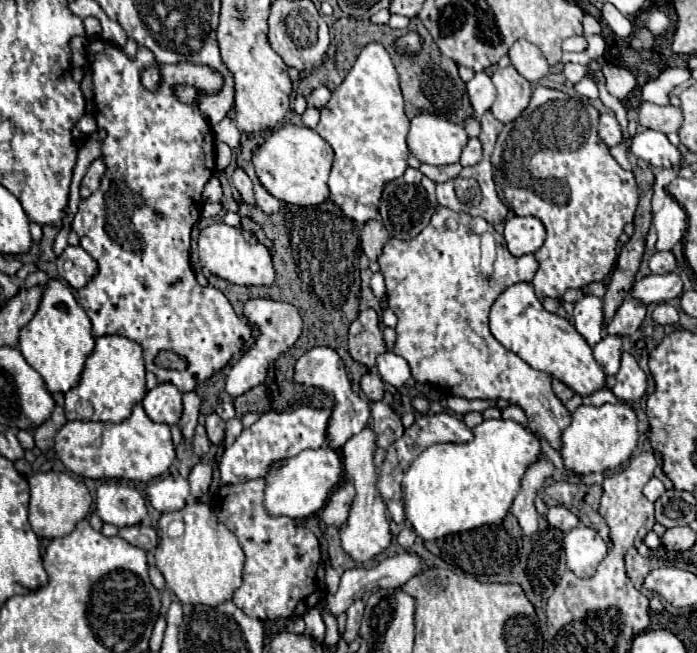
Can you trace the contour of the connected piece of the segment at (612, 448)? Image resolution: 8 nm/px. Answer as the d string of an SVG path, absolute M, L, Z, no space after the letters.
M605 404L601 408L579 406L571 414L571 424L561 434L559 454L565 468L575 476L607 472L631 458L637 448L637 436L637 416L629 404Z

